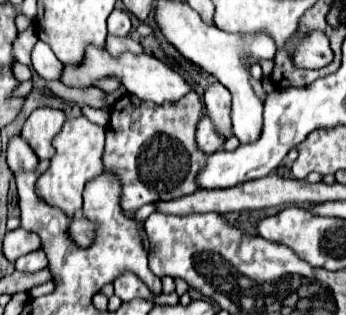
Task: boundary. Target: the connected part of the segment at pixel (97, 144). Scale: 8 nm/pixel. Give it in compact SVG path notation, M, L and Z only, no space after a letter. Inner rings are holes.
M77 117L67 121L61 133L53 139L53 147L57 149L55 157L51 159L51 167L39 177L37 193L51 203L53 207L63 209L69 217L83 205L83 189L85 183L99 173L103 173L103 147L105 147L105 127L99 127L87 117Z

